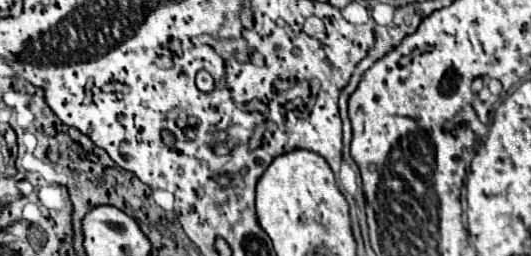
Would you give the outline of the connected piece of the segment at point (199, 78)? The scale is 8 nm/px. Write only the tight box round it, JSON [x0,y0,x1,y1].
[196,71,214,93]

